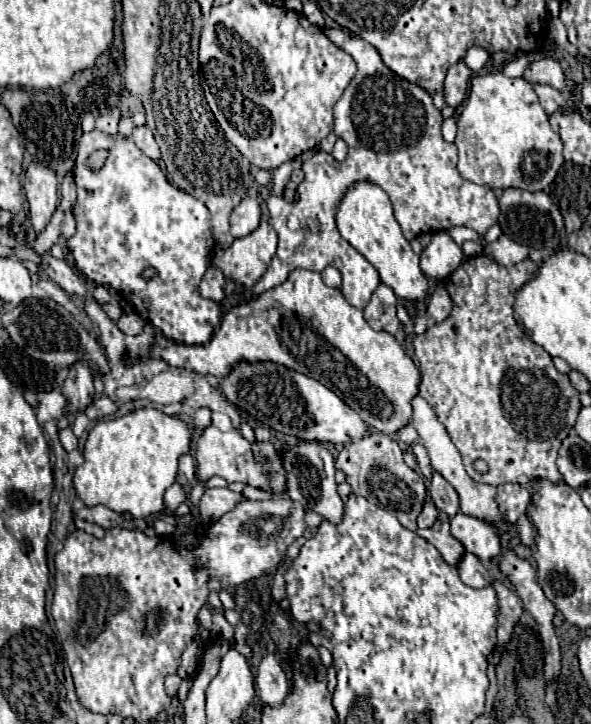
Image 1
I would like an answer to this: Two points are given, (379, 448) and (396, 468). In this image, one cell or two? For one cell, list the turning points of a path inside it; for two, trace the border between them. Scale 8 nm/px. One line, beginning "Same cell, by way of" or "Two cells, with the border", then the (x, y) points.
Same cell, by way of (385, 459)

